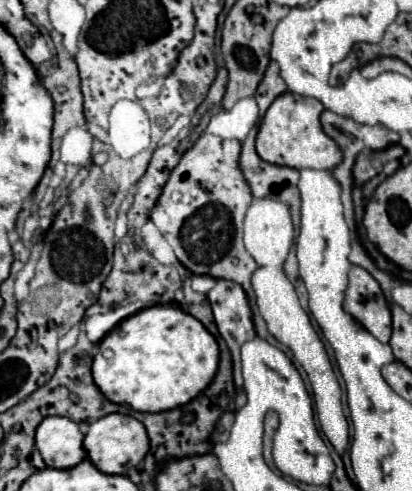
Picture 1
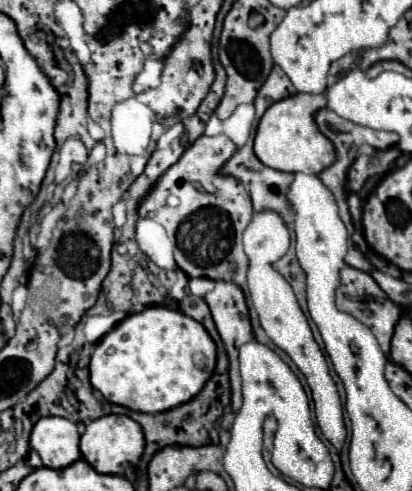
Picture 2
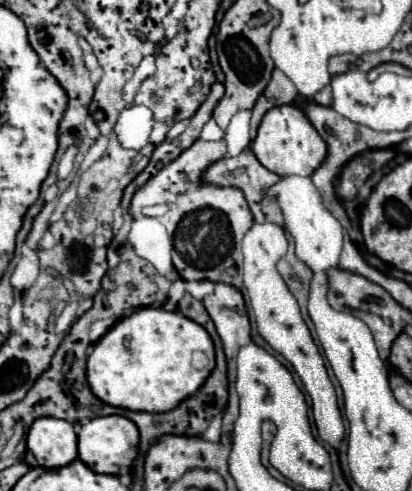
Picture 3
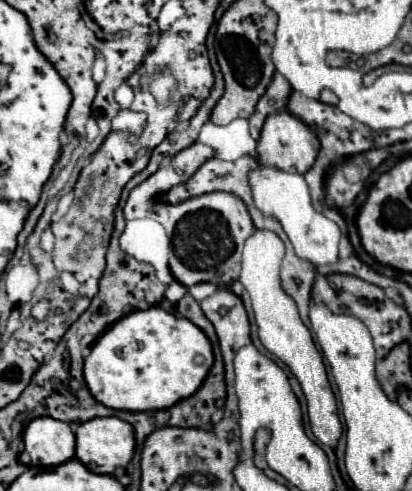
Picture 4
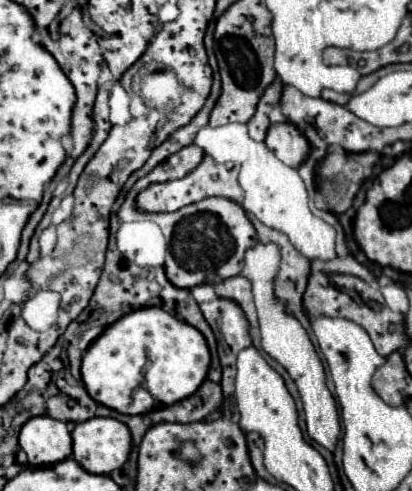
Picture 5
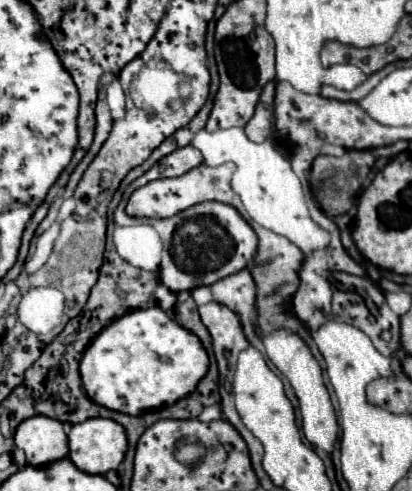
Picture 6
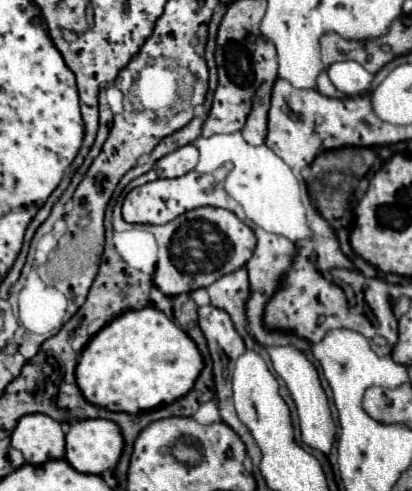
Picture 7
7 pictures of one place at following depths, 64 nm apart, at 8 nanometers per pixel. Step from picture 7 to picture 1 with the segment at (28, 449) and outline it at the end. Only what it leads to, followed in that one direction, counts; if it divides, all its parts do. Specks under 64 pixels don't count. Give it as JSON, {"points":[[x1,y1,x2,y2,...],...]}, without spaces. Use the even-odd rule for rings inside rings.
{"points":[[48,416,36,430,36,448,40,450,48,468,74,468,86,458,86,450,82,446,84,434,80,432,78,424,64,416]]}

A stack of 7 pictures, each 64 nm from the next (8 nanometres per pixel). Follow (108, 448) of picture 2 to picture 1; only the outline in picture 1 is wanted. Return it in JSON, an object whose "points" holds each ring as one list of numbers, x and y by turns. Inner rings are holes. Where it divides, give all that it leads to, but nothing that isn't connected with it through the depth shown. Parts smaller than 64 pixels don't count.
{"points":[[108,414,90,424,90,430,84,438,84,448,88,458,96,464,96,468,104,474,126,474,130,468,138,466,138,462,146,456,150,448,150,438,144,424,126,414]]}

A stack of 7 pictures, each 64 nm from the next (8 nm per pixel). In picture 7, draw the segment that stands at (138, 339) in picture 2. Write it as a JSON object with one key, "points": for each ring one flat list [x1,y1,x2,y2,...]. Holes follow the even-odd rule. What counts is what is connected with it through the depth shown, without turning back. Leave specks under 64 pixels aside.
{"points":[[154,306,128,310,104,326,80,354,76,380,90,404,136,414,188,394,204,368,196,342]]}

